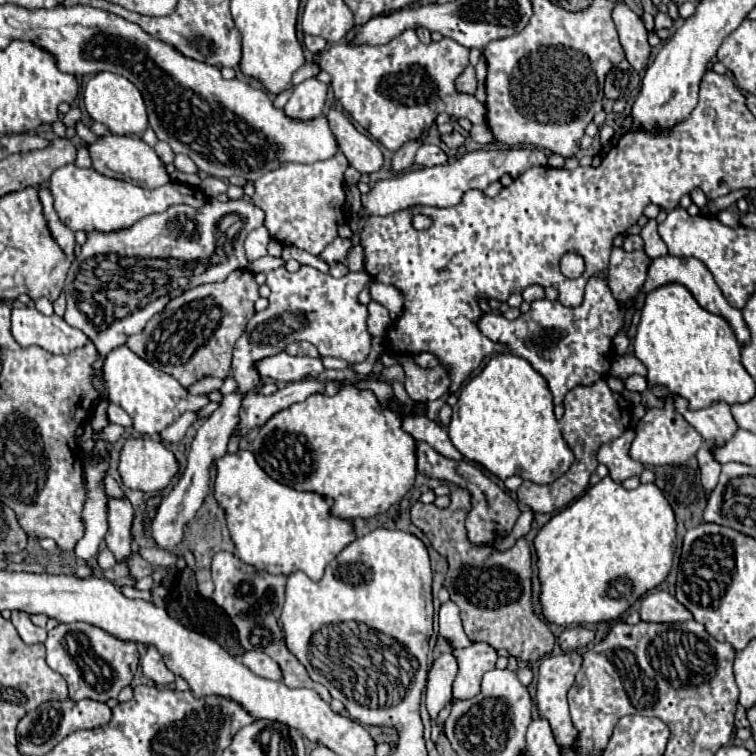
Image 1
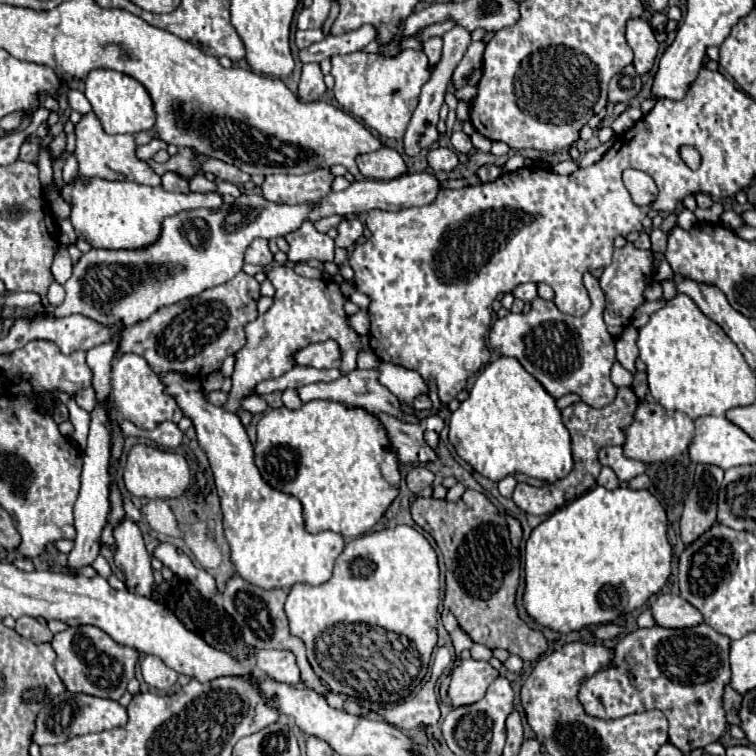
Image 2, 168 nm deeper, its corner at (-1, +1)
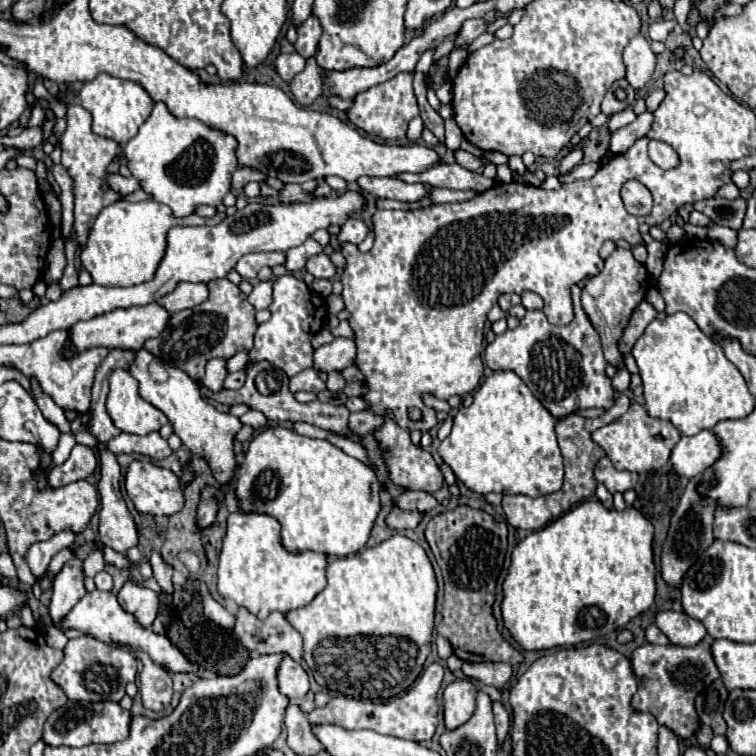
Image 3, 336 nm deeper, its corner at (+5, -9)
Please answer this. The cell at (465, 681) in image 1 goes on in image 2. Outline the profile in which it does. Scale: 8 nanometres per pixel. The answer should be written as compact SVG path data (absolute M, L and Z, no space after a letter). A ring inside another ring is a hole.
M462 660L450 678L448 696L452 700L454 708L474 704L484 698L488 684L498 678L498 670L494 670L488 662L480 660Z

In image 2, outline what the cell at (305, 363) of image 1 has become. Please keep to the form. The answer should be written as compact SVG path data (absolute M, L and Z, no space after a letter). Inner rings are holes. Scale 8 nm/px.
M326 340L320 344L310 344L296 354L296 362L312 368L340 368L342 350L336 340Z

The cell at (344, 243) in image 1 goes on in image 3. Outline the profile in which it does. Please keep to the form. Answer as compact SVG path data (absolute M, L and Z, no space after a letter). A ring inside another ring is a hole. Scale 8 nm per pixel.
M350 218L350 222L342 224L340 226L340 232L338 232L338 242L340 246L344 244L360 244L368 234L368 226L360 220L360 218Z

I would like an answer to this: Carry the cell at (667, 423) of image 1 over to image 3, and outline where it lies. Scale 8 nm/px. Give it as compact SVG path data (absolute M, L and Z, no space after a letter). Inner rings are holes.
M632 404L630 410L618 418L618 422L606 424L594 432L594 442L604 448L606 456L612 460L616 470L628 470L628 472L648 472L662 468L672 454L672 448L680 440L680 432L666 420L650 418L640 404Z

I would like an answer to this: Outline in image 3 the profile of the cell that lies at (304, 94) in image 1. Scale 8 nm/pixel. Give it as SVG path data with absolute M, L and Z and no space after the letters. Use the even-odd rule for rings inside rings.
M308 58L306 68L292 78L290 90L292 90L298 104L310 106L322 94L322 78L320 78L320 74L322 74L322 70L318 68L316 60Z

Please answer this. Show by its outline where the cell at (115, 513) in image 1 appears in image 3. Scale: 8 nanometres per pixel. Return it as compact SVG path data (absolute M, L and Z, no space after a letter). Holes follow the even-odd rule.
M128 578L122 590L118 592L118 602L124 610L130 610L142 626L152 626L156 614L158 614L158 596L146 586L140 586L134 582L134 578Z

